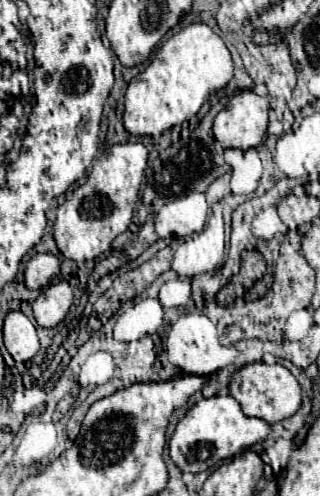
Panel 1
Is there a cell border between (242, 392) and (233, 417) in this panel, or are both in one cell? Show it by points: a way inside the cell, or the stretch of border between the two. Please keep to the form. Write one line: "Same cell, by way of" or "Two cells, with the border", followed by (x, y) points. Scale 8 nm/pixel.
Two cells, with the border (230, 395), (241, 405), (241, 410), (243, 411), (243, 414), (245, 416), (260, 418), (261, 420), (268, 422), (270, 425)

